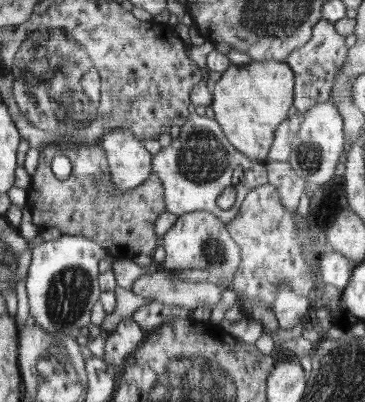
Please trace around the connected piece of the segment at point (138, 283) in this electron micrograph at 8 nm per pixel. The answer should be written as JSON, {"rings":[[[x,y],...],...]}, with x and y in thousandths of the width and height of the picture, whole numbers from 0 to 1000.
{"rings":[[[436,667],[427,677],[389,682],[362,706],[373,736],[400,741],[405,751],[438,751],[455,761],[501,761],[532,771],[545,761],[597,759],[608,724],[584,697],[515,699],[471,684],[471,672]]]}

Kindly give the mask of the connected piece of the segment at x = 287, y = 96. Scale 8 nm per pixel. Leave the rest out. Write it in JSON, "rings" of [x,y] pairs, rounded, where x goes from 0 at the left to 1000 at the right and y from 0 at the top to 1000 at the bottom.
{"rings":[[[726,149],[726,152],[690,152],[685,157],[668,157],[655,162],[630,162],[605,187],[605,194],[586,209],[584,221],[584,254],[578,256],[581,274],[592,291],[584,296],[595,308],[611,321],[611,333],[619,336],[619,343],[636,358],[638,368],[647,368],[655,378],[663,378],[671,388],[679,388],[693,400],[729,403],[732,386],[737,383],[740,368],[753,341],[759,316],[778,301],[784,294],[792,294],[795,284],[803,281],[800,264],[805,256],[805,219],[808,219],[808,189],[795,162],[775,152],[759,149]]]}

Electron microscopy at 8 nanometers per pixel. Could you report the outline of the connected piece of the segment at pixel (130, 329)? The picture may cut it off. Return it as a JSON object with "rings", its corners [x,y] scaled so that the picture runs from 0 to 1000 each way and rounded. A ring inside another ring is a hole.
{"rings":[[[362,789],[329,796],[288,846],[285,900],[290,900],[296,915],[334,923],[334,910],[345,903],[342,888],[364,881],[400,833]],[[312,908],[321,910],[318,918],[310,915]]]}

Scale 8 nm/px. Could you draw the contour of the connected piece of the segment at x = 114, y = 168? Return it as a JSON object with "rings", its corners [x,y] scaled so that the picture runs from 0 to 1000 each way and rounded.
{"rings":[[[312,321],[277,343],[274,363],[290,378],[307,450],[329,475],[375,465],[419,428],[416,383],[362,328]]]}

